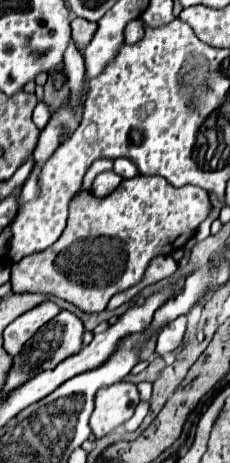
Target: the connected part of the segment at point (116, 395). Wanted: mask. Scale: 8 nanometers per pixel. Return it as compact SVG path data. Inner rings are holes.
M116 383L96 393L94 411L90 417L92 433L100 439L120 427L134 415L138 405L138 389L132 383Z

